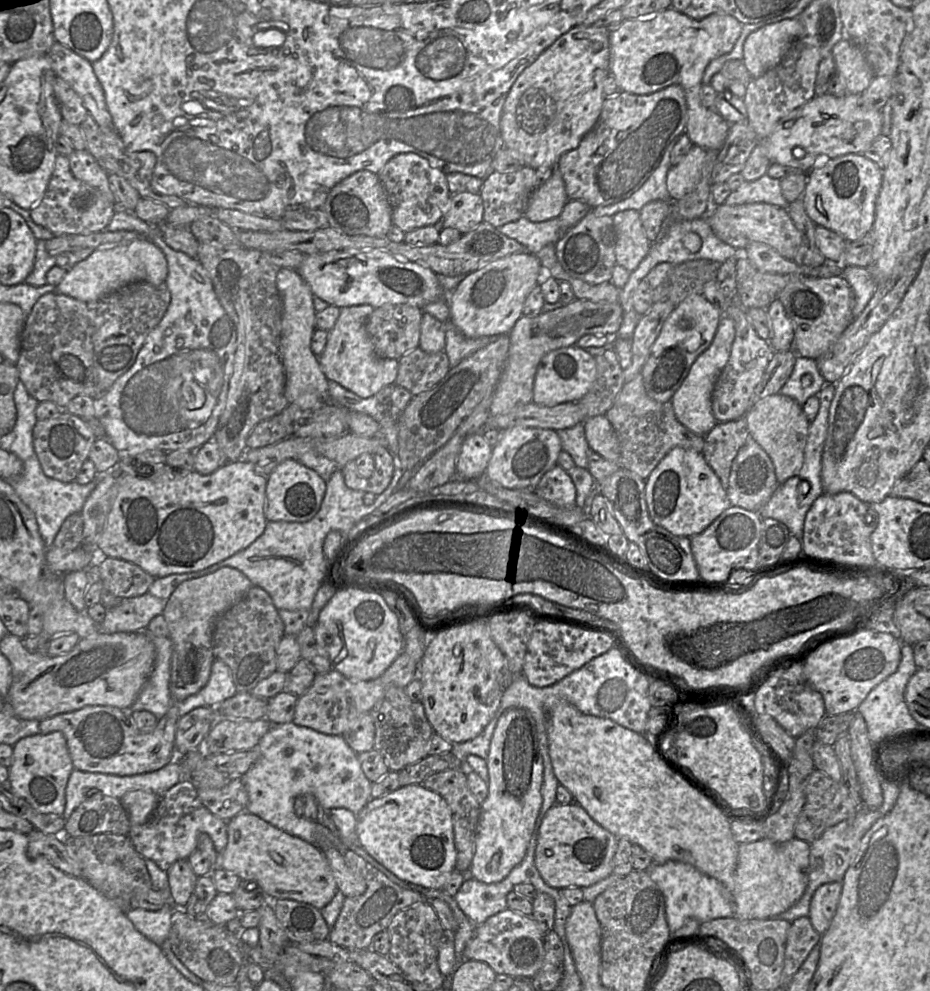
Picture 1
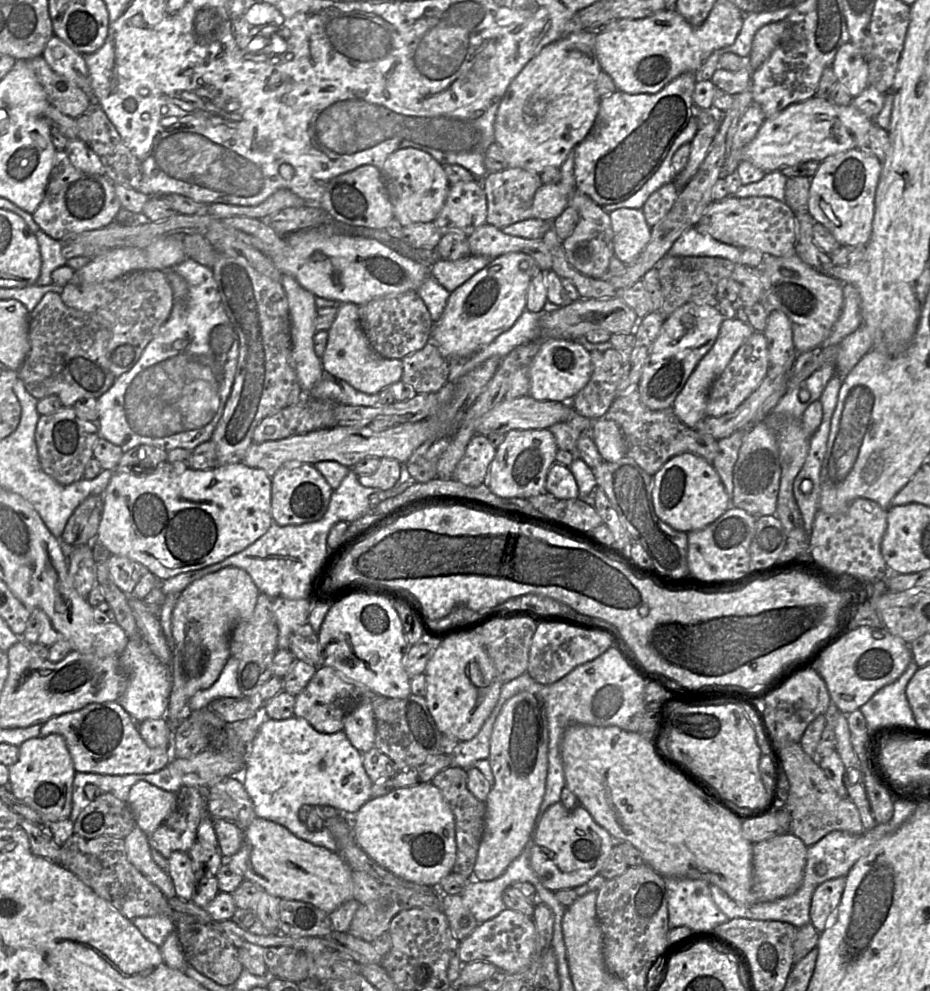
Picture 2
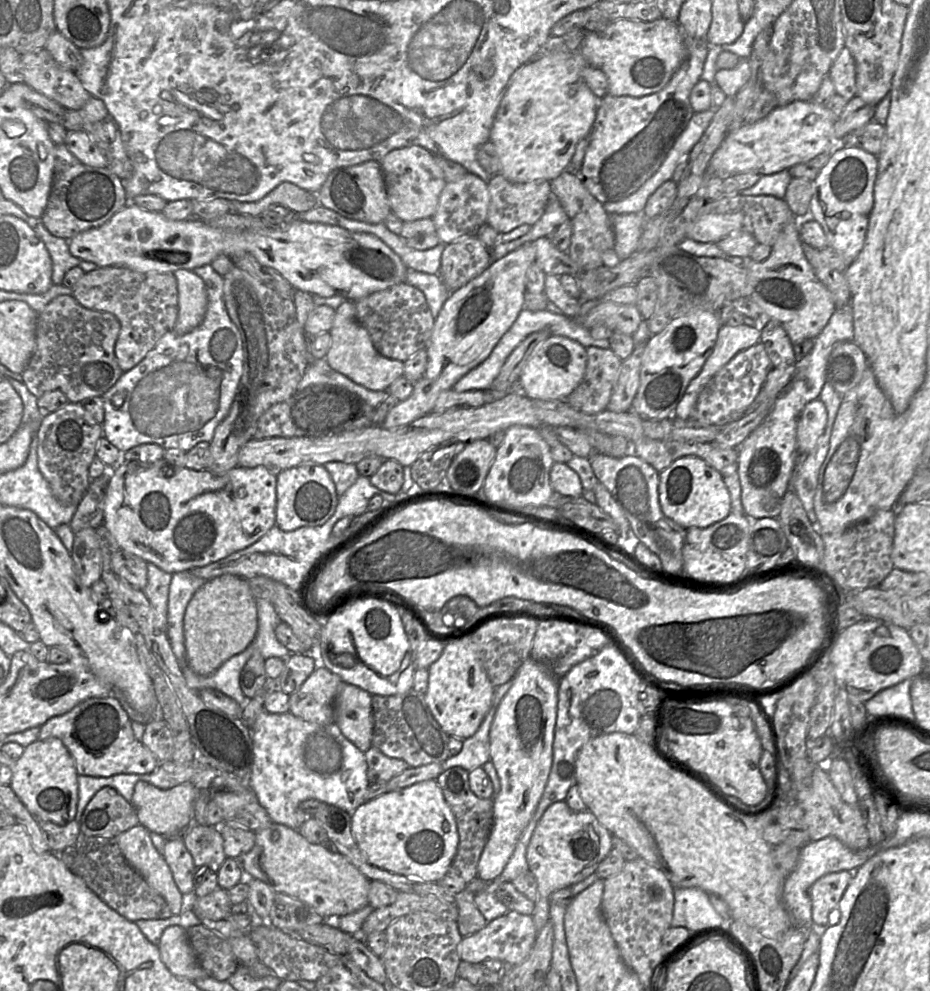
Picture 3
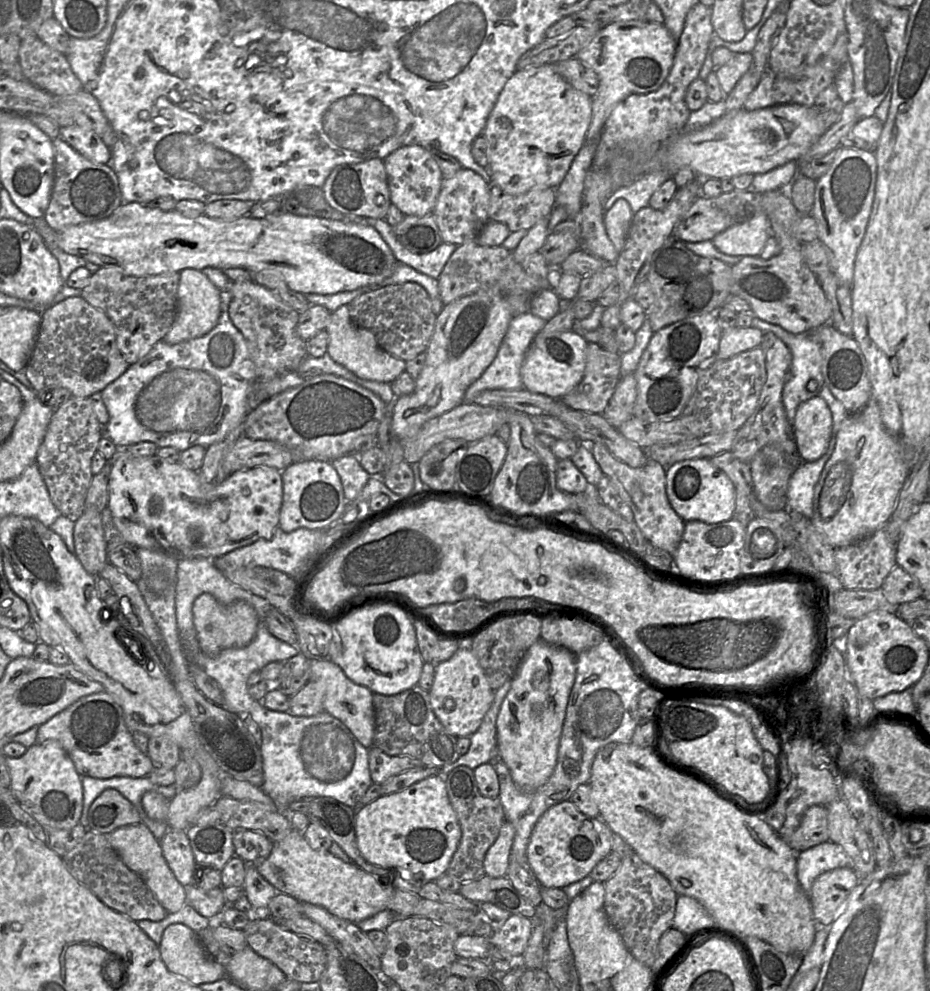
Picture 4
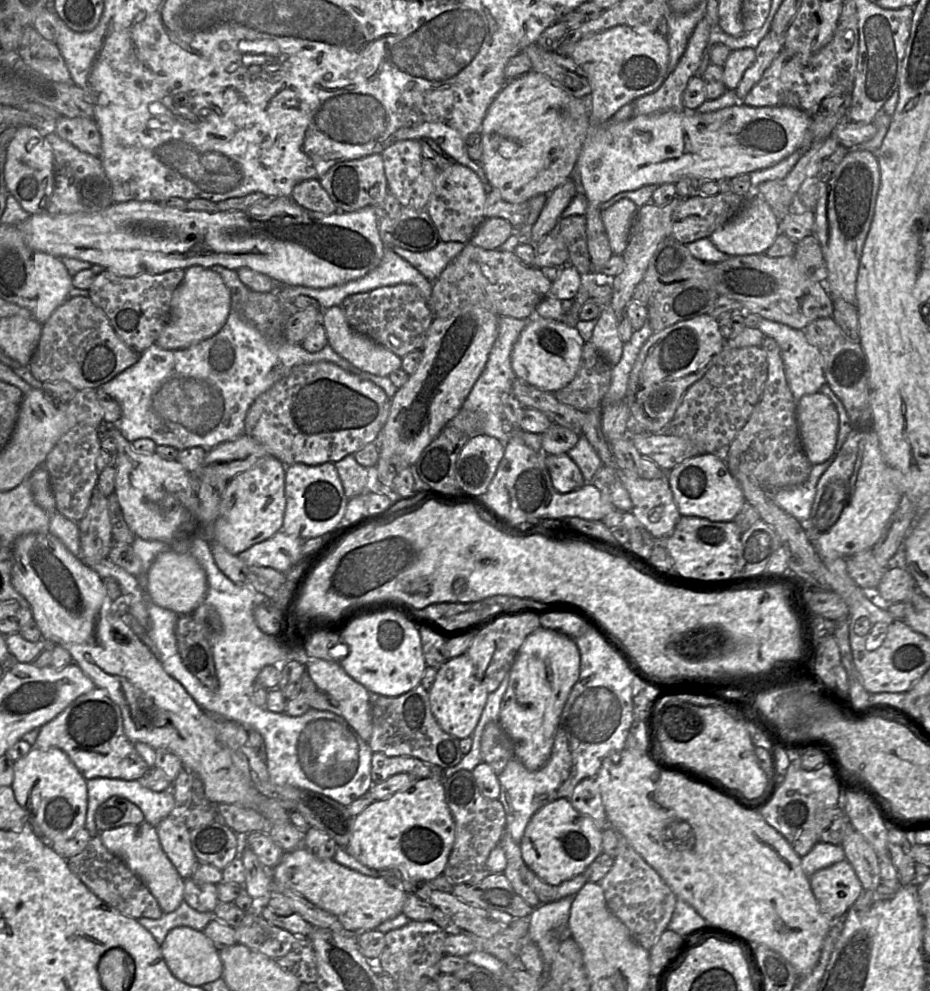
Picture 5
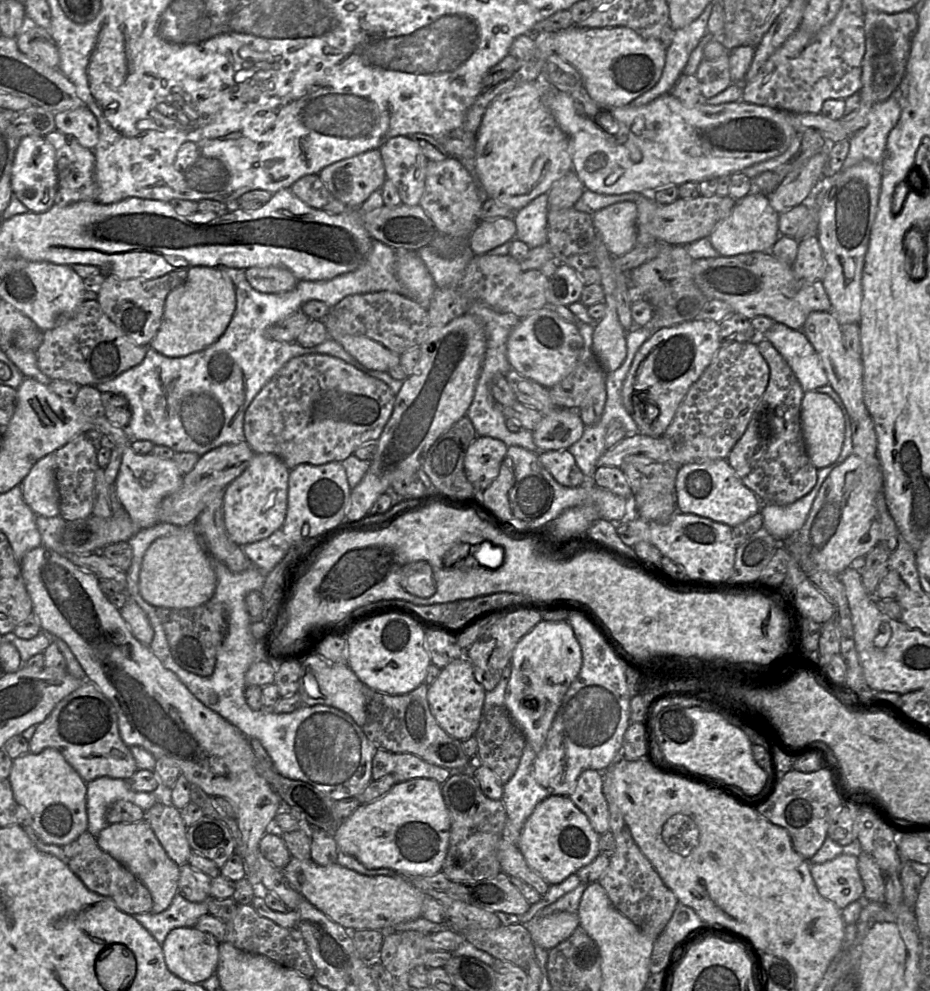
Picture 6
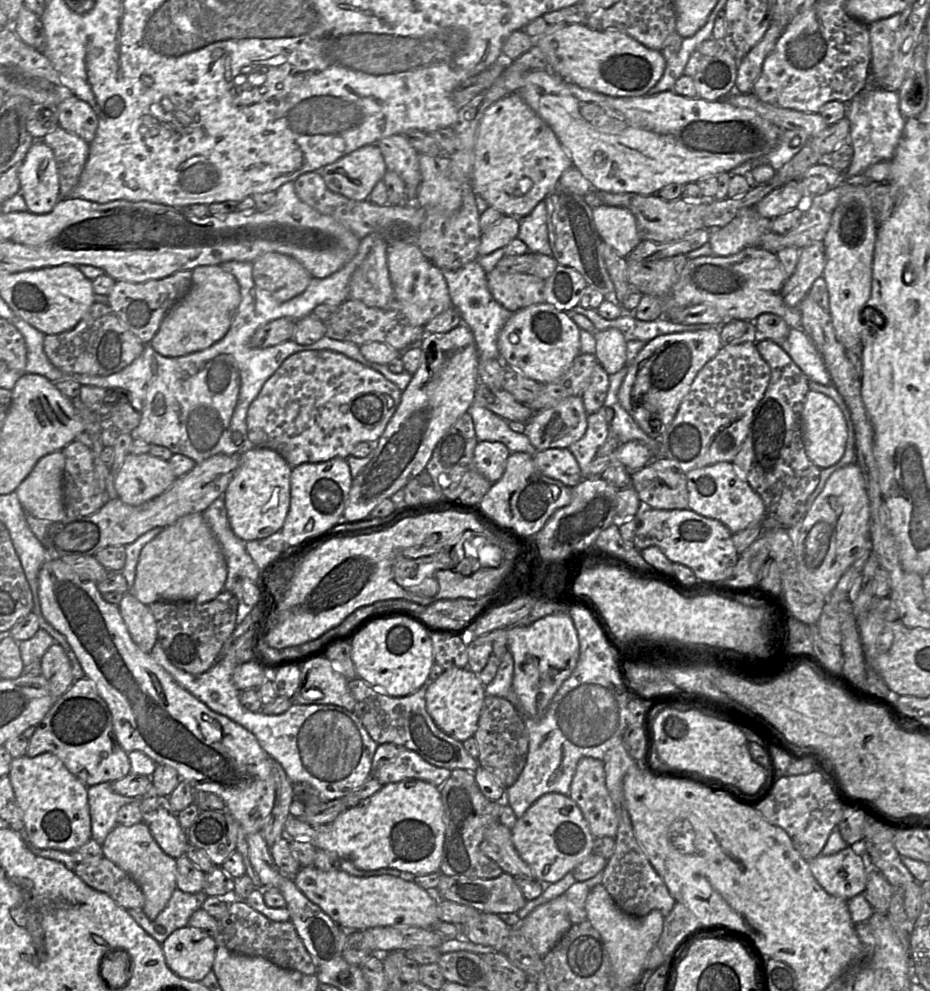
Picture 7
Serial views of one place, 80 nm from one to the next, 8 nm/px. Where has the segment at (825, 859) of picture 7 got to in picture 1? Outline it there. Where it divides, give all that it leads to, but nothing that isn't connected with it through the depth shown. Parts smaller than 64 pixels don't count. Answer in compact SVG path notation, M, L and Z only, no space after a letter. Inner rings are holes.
M842 882L825 883L818 887L810 902L809 919L819 934L824 934L836 913L843 889Z

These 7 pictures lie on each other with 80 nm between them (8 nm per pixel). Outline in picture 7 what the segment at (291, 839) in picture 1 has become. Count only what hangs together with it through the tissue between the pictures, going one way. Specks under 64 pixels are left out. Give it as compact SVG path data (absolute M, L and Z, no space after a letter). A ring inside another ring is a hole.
M301 867L294 882L311 902L346 931L391 926L431 929L442 922L438 916L438 899L413 879L404 880L391 875L366 878L350 875L341 869L321 871L316 867Z

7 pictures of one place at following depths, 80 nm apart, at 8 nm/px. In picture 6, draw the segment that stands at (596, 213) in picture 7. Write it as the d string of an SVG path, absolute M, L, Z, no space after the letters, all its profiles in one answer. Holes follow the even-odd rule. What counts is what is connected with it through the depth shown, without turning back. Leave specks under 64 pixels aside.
M633 201L614 203L592 215L598 236L613 257L630 252L637 240L637 207Z

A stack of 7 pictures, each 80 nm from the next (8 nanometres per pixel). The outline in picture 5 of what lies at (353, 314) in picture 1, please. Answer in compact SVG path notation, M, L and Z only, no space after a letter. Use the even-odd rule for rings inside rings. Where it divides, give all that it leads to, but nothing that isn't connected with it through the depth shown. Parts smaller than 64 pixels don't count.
M340 306L324 310L322 324L328 345L358 369L383 377L402 367L402 358L352 329Z

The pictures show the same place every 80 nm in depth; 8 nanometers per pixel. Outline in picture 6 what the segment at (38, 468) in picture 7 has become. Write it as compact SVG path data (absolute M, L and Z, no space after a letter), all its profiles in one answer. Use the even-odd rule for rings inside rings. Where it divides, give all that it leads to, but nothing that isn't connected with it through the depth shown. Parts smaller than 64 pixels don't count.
M50 453L37 461L20 483L24 501L37 516L60 515L55 471L55 454Z

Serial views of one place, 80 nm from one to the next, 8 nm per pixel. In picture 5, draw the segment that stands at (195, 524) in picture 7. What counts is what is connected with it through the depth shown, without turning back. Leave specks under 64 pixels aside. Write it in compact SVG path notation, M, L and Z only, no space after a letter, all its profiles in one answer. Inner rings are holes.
M173 550L159 554L147 574L147 590L152 601L177 614L190 614L203 602L207 590L207 577L198 561L189 553Z

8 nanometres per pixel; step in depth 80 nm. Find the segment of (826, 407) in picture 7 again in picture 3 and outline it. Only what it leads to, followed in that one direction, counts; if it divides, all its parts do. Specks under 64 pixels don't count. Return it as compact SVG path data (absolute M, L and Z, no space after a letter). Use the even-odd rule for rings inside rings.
M820 399L813 400L804 407L797 428L799 454L808 455L815 450L818 439L825 431L827 418L826 406Z

